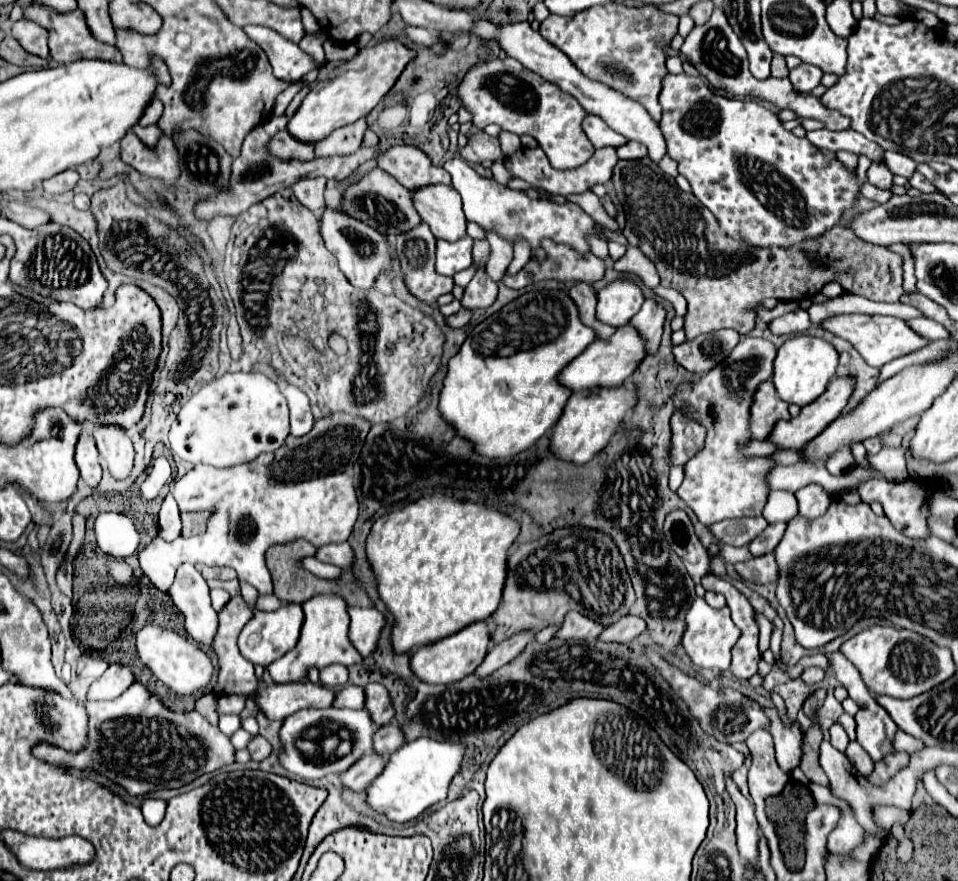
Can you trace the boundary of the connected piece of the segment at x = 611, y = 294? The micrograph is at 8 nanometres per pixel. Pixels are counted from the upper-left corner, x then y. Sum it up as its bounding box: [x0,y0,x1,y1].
[597,279,645,327]

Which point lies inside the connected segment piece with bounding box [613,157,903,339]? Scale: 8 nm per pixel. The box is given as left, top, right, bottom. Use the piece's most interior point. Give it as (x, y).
(722, 280)

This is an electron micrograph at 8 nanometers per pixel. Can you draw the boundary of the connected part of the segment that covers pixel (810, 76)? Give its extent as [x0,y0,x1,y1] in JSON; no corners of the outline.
[789,63,823,93]

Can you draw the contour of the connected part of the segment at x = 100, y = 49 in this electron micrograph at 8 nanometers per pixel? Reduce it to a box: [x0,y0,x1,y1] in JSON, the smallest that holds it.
[25,3,121,65]

